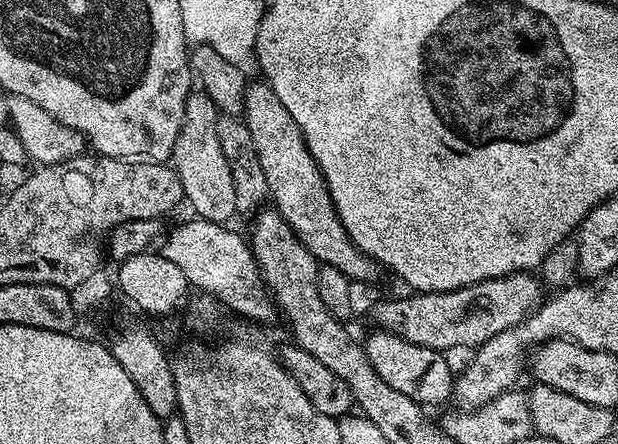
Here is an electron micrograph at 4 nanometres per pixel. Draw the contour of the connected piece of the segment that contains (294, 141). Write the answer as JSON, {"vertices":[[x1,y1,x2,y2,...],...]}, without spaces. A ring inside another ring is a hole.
{"vertices":[[257,79,253,85,251,82,245,88,242,119,250,131,250,139,254,139,254,151,258,151,258,163,266,175,266,187,271,204,276,212,282,215,282,219,286,219,286,223,292,228,294,235,298,235,298,239,306,247,306,251,310,251,310,255,314,255,320,265,338,267,338,271,342,271,342,275,346,275,353,283,374,280,379,273,382,273,381,266,377,265,371,257,366,256,352,242,346,227,342,227,342,219,330,199,324,176,320,173,314,155,310,155,310,151,306,147,298,123,294,123,294,119,290,119,290,111,286,111,282,99,278,99,278,95,274,95,272,88,263,80]]}

